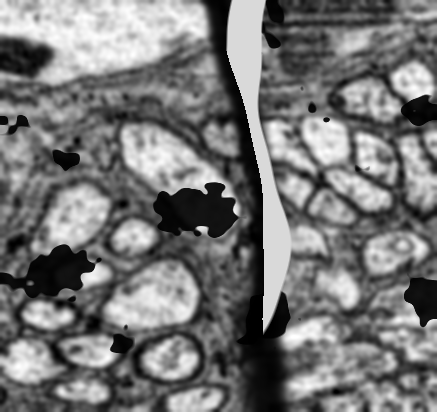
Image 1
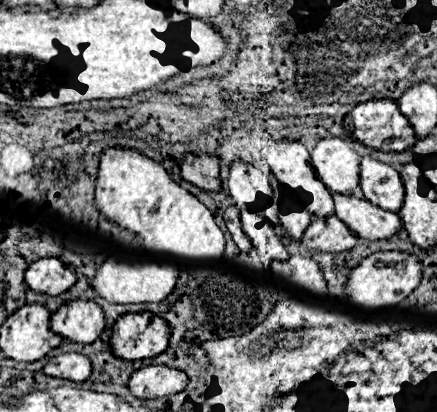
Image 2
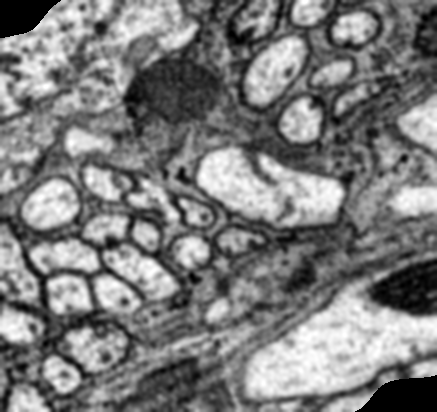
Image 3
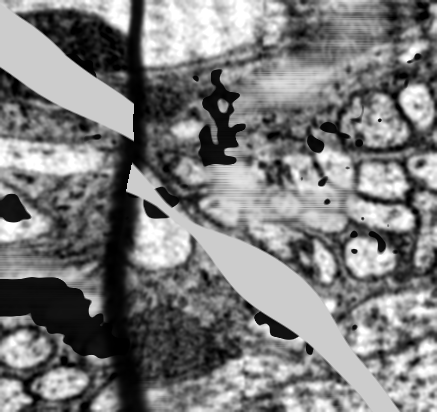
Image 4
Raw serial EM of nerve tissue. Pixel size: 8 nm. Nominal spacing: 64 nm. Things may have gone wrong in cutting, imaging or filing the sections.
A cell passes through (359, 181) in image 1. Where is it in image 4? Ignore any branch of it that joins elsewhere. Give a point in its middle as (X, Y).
(389, 218)

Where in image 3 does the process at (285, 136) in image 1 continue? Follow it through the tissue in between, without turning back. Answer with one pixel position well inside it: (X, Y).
(144, 271)

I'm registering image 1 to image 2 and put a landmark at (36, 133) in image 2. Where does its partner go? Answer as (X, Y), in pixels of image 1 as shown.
(56, 115)

